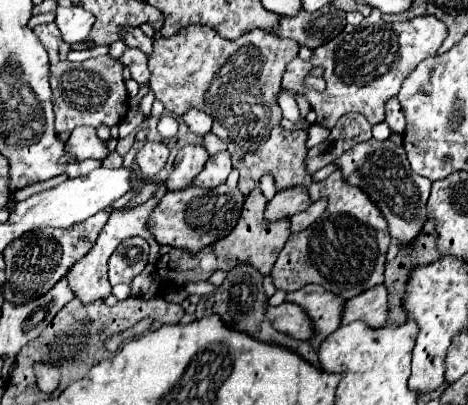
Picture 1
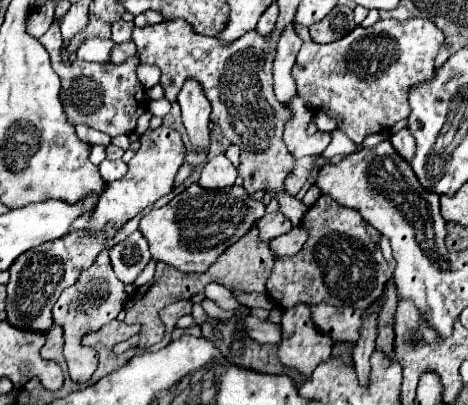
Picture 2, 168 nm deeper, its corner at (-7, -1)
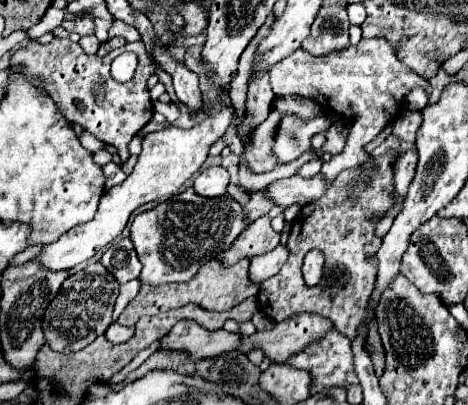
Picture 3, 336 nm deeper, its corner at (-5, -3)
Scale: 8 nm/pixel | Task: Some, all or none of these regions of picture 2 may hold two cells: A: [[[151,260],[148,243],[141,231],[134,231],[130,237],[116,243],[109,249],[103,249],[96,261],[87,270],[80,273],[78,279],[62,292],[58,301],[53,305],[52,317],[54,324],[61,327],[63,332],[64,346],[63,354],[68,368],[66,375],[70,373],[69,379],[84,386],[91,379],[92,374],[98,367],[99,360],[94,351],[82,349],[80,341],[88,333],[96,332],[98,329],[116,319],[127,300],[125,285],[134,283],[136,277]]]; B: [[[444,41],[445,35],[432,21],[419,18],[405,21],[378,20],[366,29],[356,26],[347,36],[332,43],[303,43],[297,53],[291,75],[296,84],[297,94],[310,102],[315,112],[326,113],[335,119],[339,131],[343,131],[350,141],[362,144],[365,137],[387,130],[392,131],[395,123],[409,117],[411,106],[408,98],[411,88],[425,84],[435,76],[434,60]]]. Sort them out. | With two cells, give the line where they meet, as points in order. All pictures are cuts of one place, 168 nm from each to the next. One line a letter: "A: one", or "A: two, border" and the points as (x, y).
A: two, border (109, 249), (108, 255), (113, 272), (125, 284)
B: one

